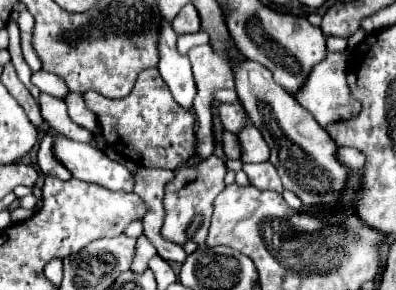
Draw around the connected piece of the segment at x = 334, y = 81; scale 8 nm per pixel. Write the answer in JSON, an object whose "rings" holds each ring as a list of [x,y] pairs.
{"rings":[[[329,52],[327,58],[313,68],[313,74],[309,74],[309,82],[305,82],[303,90],[299,90],[295,98],[301,106],[305,106],[313,114],[313,118],[321,126],[355,118],[361,112],[361,102],[351,98],[347,86],[347,52]]]}

